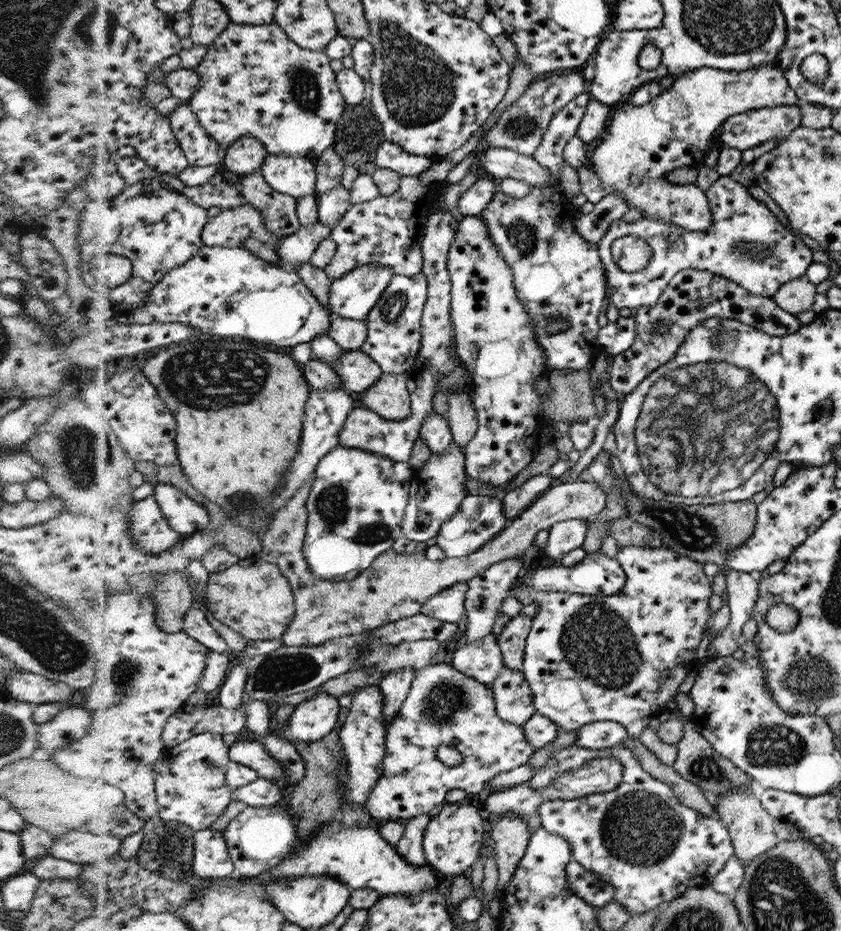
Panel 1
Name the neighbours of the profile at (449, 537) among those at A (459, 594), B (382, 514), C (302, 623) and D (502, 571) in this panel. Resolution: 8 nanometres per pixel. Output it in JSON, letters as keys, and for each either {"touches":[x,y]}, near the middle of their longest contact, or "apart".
{"A":"apart","B":"apart","C":{"touches":[467,555]},"D":"apart"}

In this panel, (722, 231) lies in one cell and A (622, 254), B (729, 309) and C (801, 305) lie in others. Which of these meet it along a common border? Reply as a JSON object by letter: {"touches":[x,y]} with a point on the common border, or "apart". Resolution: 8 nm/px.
{"A":{"touches":[636,236]},"B":{"touches":[711,273]},"C":{"touches":[785,283]}}

